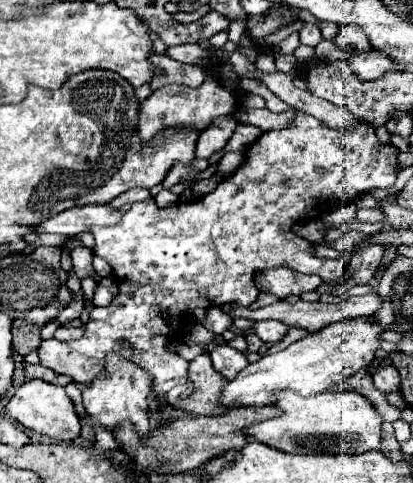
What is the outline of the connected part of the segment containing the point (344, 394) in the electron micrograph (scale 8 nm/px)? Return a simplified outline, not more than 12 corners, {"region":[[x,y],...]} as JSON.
{"region":[[353,391],[275,393],[245,427],[283,453],[381,449],[383,419]]}

